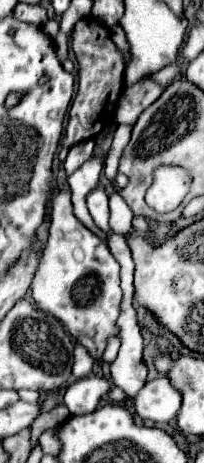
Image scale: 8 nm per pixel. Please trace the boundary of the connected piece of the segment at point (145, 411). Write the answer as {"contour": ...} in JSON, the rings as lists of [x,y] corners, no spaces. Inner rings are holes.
{"contour":[[[163,376],[145,382],[145,386],[133,398],[135,416],[159,424],[173,420],[179,406],[181,398],[177,390],[173,390],[173,386],[169,386],[169,380]]]}

